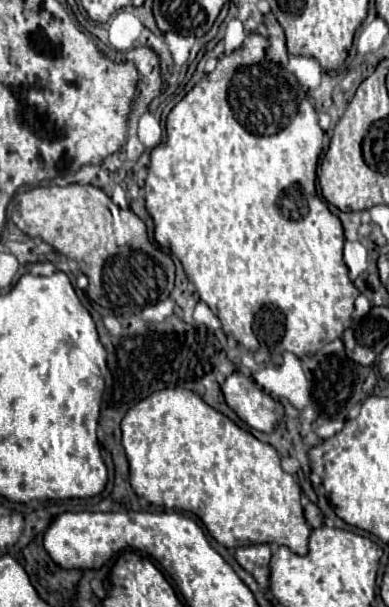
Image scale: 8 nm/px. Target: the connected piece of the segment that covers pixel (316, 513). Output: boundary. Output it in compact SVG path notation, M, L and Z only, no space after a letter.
M308 502L304 505L304 516L311 525L317 525L317 527L323 525L323 515L321 515L319 507L312 502Z

